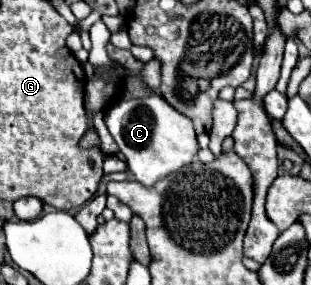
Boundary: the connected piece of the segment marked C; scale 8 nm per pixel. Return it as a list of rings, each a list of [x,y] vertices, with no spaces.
[[[160,94],[120,100],[120,104],[114,104],[108,110],[106,126],[126,158],[130,174],[144,186],[152,186],[156,184],[156,180],[178,172],[180,168],[190,164],[200,150],[192,120],[176,112]]]

